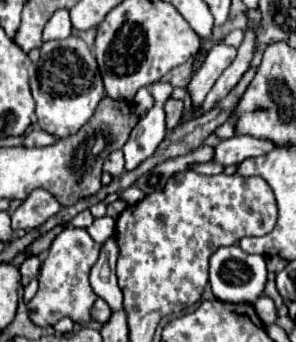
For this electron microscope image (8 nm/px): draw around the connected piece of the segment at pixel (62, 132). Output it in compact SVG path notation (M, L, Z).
M69 35L61 41L45 41L35 79L39 87L31 87L37 103L37 119L43 131L63 139L77 133L95 113L99 101L105 97L103 81L93 53L79 35Z

